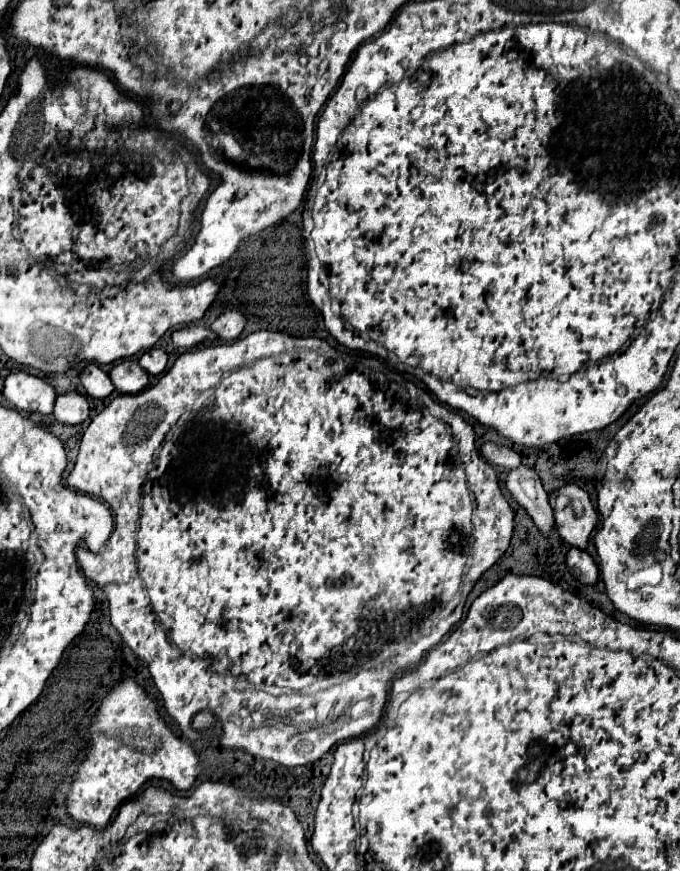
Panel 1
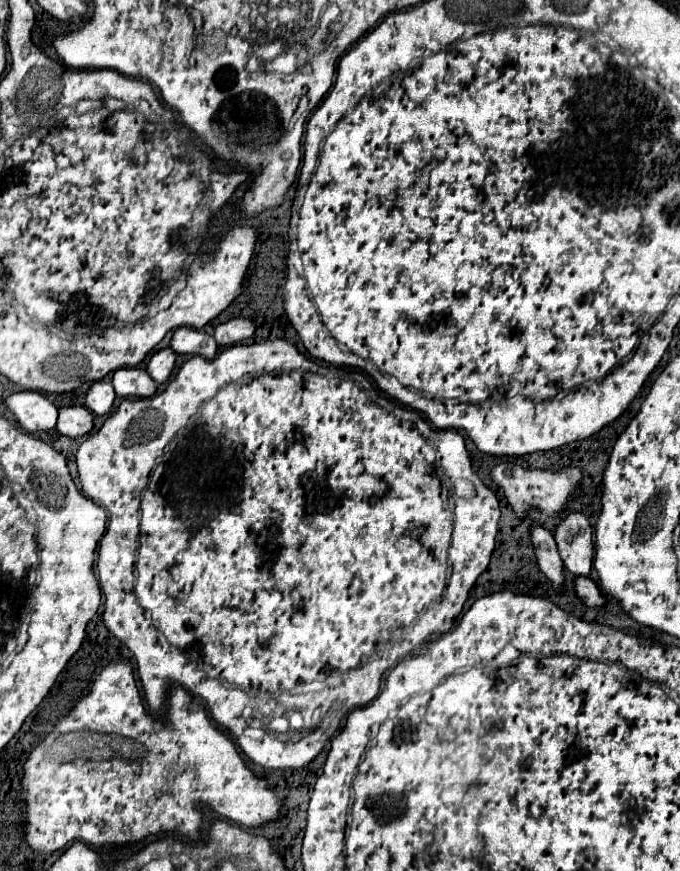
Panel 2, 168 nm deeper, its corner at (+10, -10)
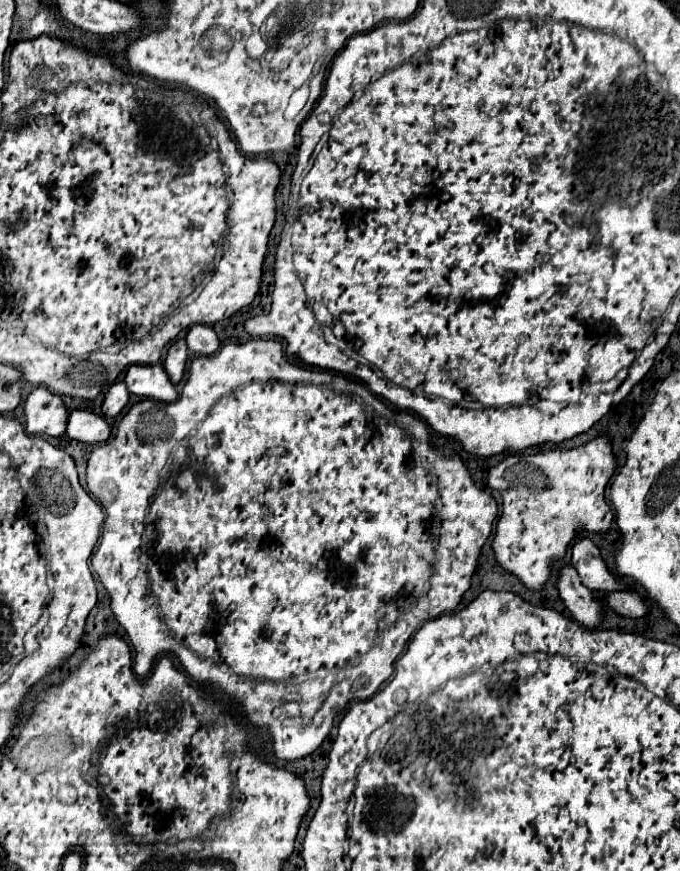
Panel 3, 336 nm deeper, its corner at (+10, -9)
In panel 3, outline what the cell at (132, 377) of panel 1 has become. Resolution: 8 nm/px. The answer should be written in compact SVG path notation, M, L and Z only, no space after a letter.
M131 365L125 371L123 381L129 393L137 397L151 397L159 401L173 401L177 397L175 385L171 385L161 365Z

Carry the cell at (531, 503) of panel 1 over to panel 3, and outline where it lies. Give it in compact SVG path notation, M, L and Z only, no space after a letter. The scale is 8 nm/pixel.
M565 565L559 571L557 577L557 589L559 589L559 597L563 599L565 607L571 611L571 615L587 625L587 627L595 627L601 621L601 607L599 601L595 599L593 591L585 589L579 581L579 575L573 567Z

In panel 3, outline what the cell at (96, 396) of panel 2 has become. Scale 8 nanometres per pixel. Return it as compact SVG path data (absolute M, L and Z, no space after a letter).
M117 381L109 387L109 391L105 393L105 401L103 401L103 415L105 417L117 417L123 407L129 403L129 391L125 387L123 381Z

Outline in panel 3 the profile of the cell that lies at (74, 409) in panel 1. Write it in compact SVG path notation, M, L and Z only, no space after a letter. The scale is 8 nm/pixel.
M79 409L79 411L69 413L65 435L81 443L103 443L109 439L111 429L101 415Z

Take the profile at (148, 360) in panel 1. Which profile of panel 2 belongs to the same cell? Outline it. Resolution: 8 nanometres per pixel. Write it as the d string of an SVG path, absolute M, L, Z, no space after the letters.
M163 348L159 352L155 352L147 364L147 372L149 376L157 382L157 384L163 384L167 382L167 378L171 376L173 368L175 368L175 360L177 360L177 354L173 352L173 348Z

